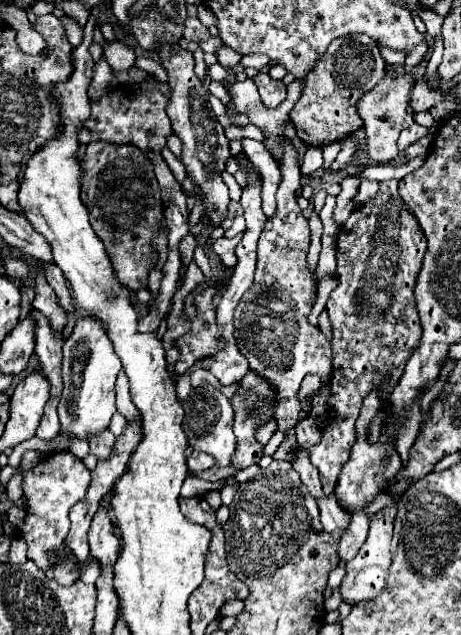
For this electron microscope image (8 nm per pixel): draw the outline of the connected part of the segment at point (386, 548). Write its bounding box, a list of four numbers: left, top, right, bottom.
[341,502,397,604]

